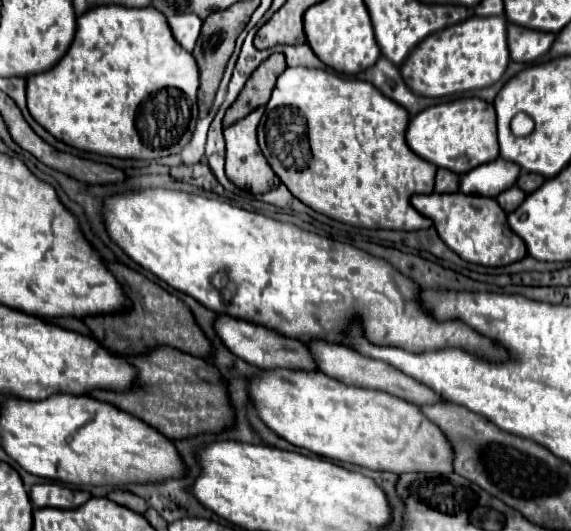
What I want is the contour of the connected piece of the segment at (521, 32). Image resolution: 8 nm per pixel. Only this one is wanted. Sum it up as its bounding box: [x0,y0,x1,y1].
[508,24,554,62]

